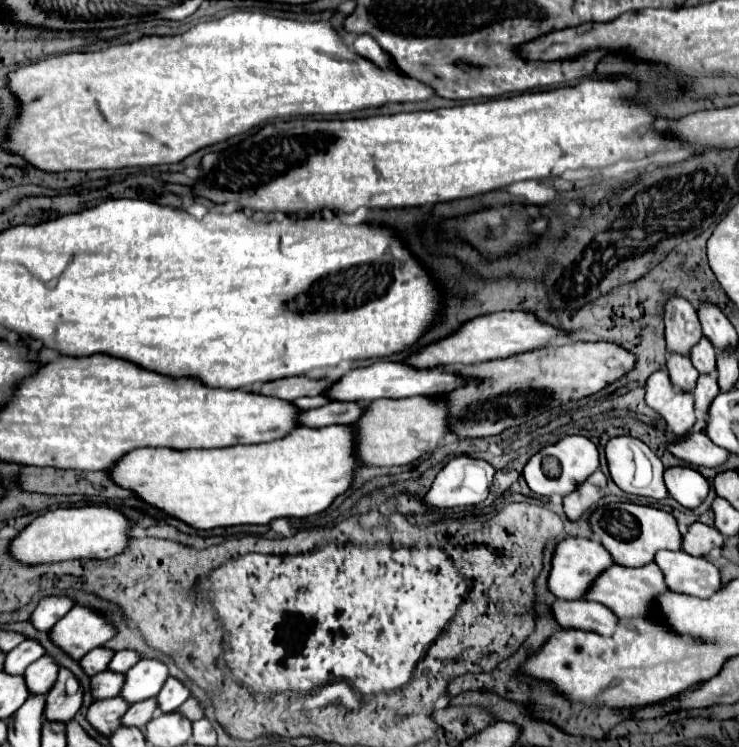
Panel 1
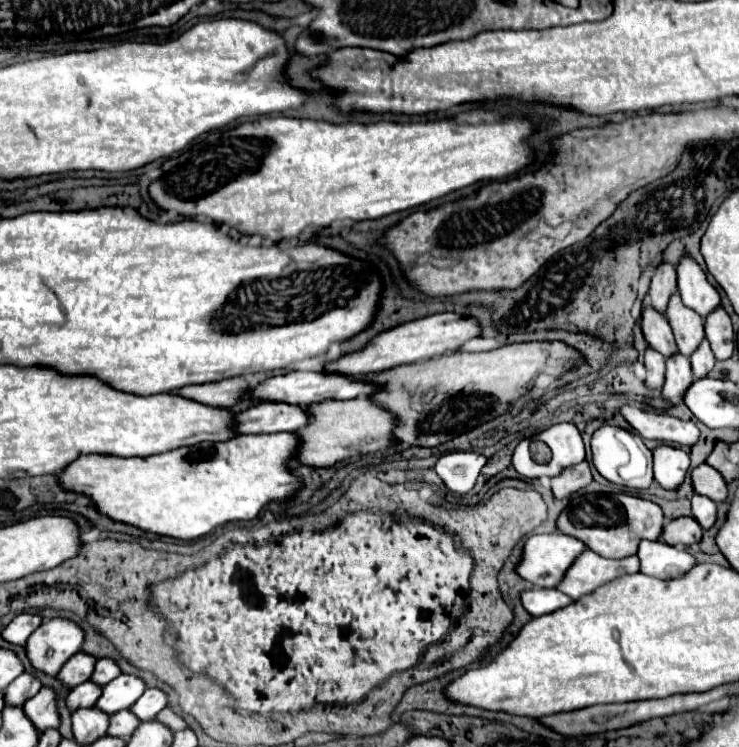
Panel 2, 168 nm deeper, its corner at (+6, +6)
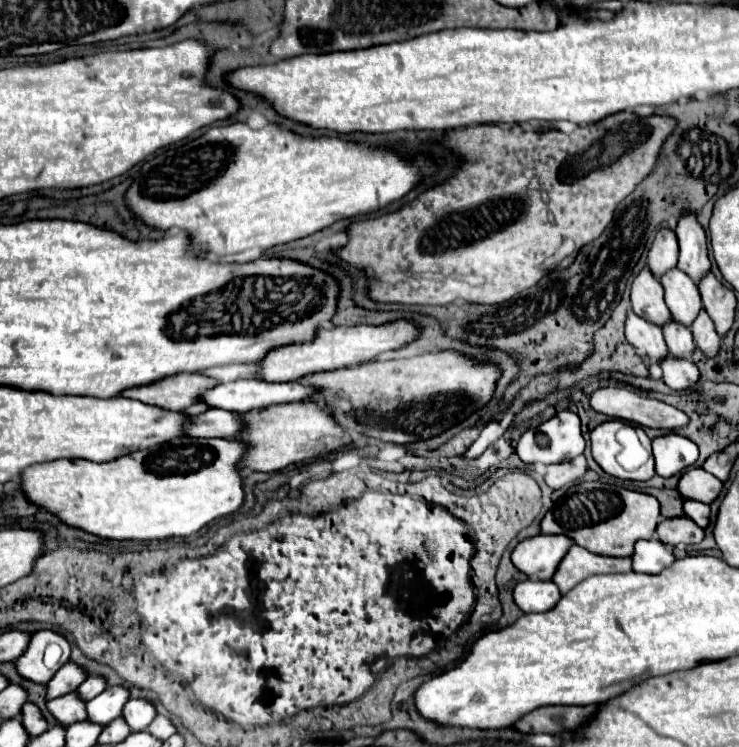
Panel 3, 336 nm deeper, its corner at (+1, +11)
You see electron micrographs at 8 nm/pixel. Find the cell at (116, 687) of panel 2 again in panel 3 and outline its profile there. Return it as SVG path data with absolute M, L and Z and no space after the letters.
M114 686L114 688L106 688L100 696L96 696L94 700L90 700L86 704L86 712L88 712L88 720L100 726L110 724L114 718L118 718L122 714L124 704L128 702L128 690L124 686Z

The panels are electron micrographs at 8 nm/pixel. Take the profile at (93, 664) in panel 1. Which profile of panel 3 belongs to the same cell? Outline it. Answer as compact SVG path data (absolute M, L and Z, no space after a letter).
M68 662L64 664L54 676L52 680L46 684L46 700L70 694L78 688L78 684L82 684L82 680L86 680L86 674L82 672L80 666Z

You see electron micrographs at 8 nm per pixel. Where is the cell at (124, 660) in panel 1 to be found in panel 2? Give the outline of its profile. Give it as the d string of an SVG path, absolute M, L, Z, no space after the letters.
M101 657L101 659L97 659L97 663L95 663L95 671L93 671L91 679L97 681L99 685L107 685L109 681L113 681L113 679L119 677L119 675L121 675L119 665L117 665L113 659L109 659L109 657Z

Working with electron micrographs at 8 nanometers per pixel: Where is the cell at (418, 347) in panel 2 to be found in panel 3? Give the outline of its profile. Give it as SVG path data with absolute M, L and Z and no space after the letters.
M398 320L384 326L334 326L334 328L318 328L310 342L302 344L286 344L266 352L266 356L258 362L258 376L264 382L292 382L302 380L306 374L328 372L338 368L356 366L376 358L382 352L402 348L418 336L418 328L412 322Z

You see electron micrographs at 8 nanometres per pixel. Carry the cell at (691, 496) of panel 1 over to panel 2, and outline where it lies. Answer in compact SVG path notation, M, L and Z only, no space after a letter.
M661 445L653 451L653 471L663 489L675 491L683 485L689 471L689 455L683 449Z

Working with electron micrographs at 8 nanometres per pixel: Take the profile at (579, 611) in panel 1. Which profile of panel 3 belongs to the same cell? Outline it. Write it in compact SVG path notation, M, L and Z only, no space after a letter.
M524 580L514 586L514 602L522 612L548 612L560 600L560 590L552 580Z

